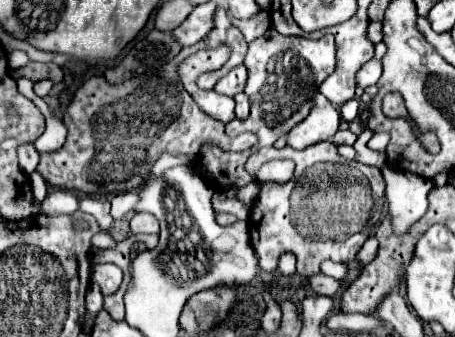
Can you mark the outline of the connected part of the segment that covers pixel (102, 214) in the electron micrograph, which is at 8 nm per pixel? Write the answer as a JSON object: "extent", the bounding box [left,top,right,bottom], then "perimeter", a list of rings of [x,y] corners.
{"extent":[80,195,114,229],"perimeter":[[[92,195],[84,197],[80,201],[80,211],[94,215],[98,219],[100,227],[104,227],[104,229],[108,229],[114,221],[110,215],[110,201],[106,197],[92,197]]]}

